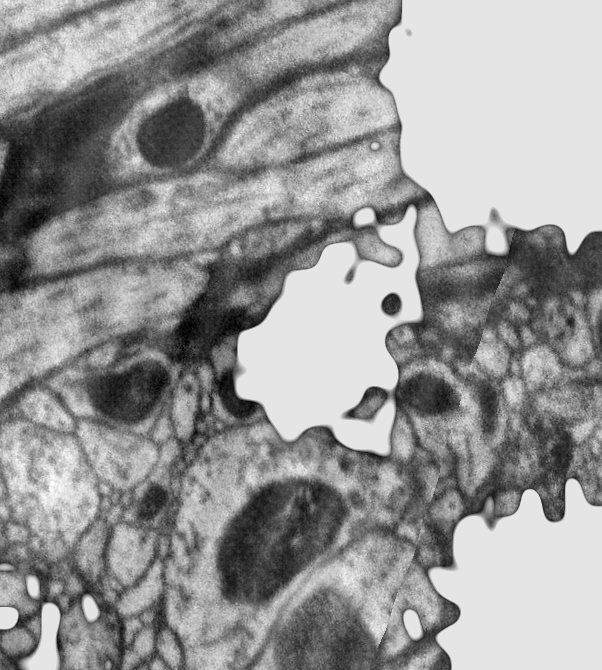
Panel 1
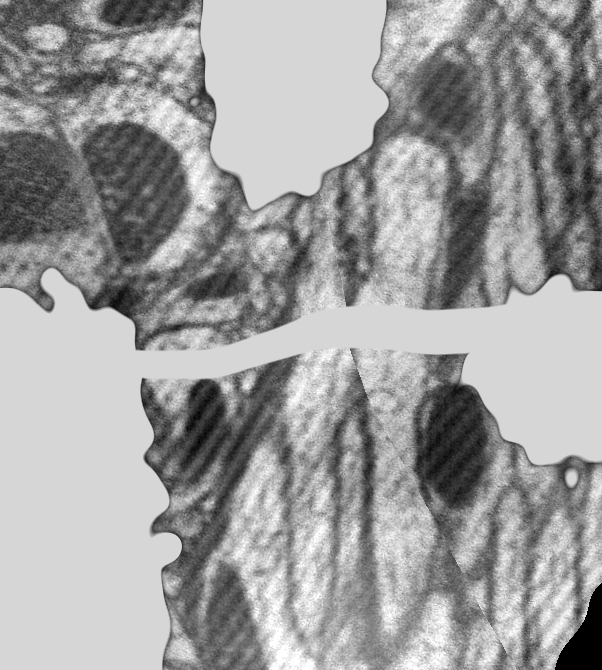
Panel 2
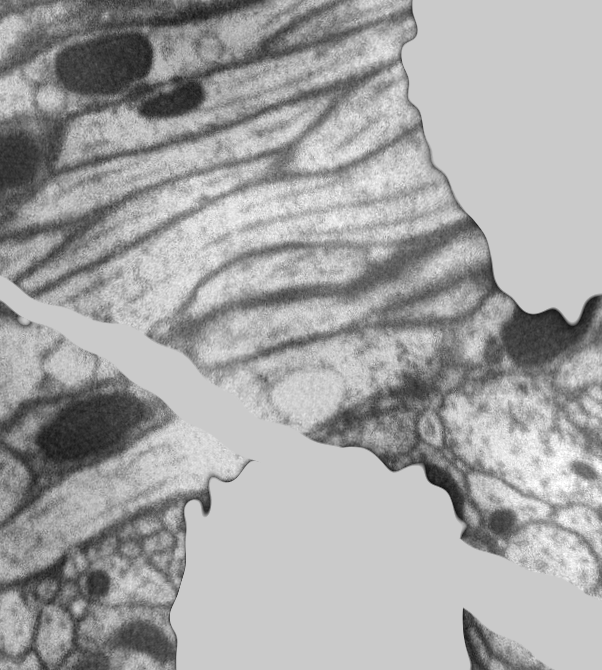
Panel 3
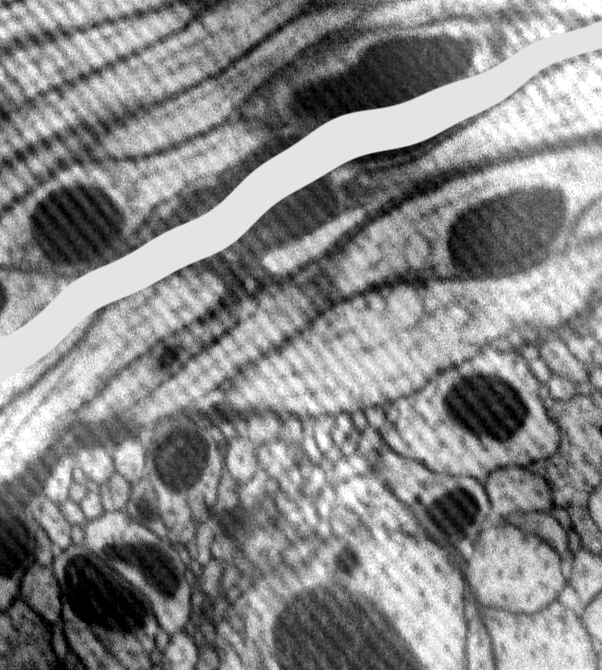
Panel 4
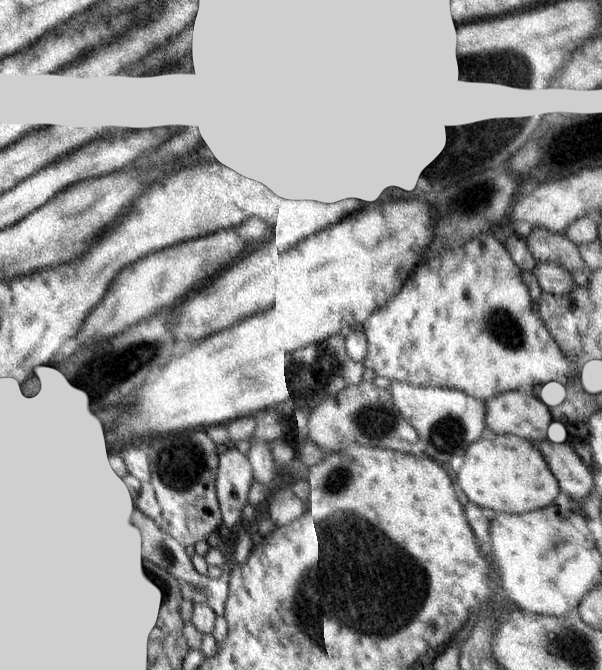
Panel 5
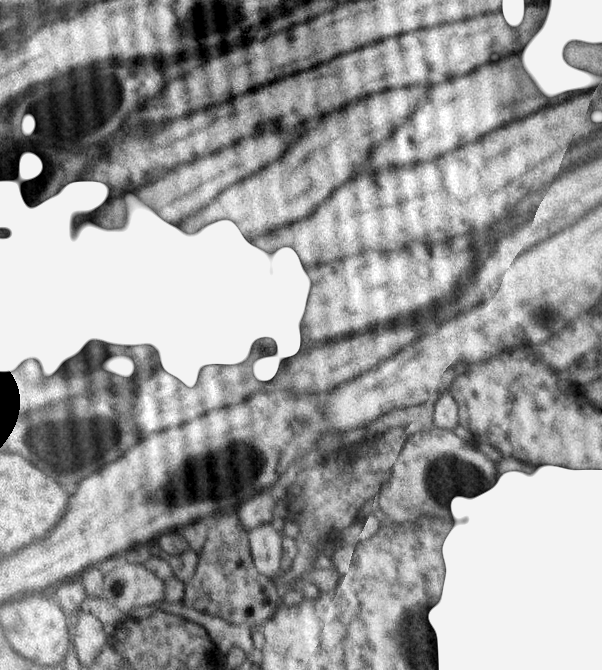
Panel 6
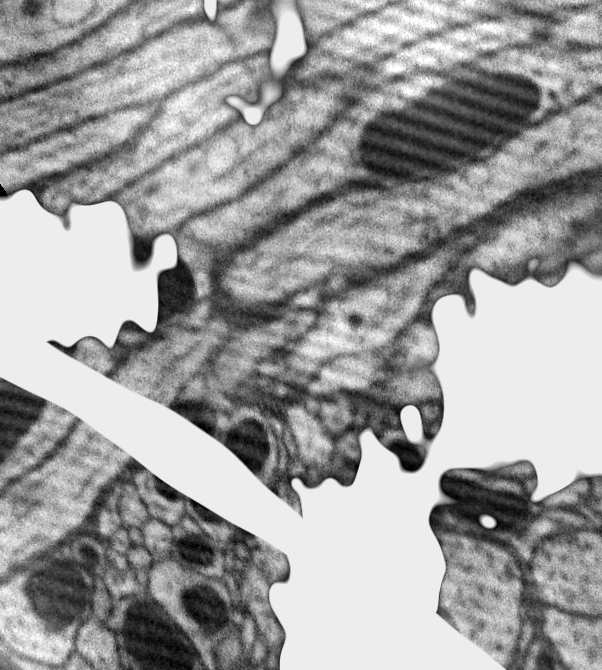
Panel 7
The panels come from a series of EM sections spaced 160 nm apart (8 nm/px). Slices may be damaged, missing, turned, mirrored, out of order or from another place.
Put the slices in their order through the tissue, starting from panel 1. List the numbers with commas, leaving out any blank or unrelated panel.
1, 2, 7, 4, 5, 3, 6

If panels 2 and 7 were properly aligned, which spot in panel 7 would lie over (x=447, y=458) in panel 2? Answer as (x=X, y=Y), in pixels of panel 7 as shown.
(x=454, y=133)

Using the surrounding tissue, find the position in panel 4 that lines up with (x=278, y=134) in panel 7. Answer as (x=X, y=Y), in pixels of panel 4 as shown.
(x=204, y=87)

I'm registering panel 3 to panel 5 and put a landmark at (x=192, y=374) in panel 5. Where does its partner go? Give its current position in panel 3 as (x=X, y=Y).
(x=253, y=387)

